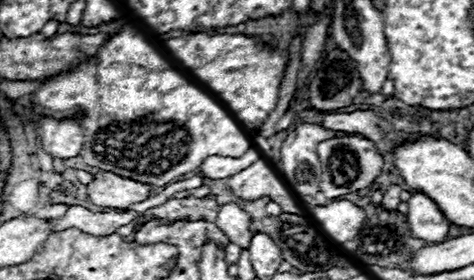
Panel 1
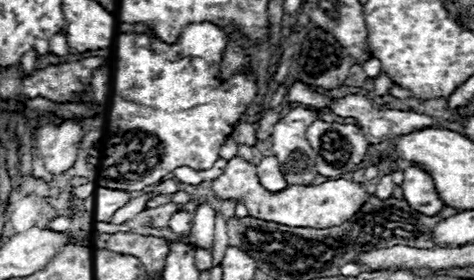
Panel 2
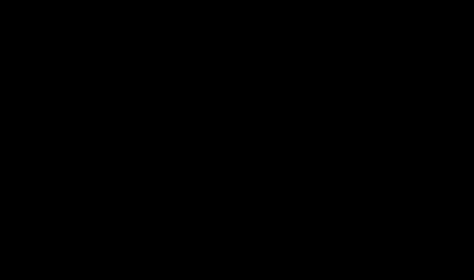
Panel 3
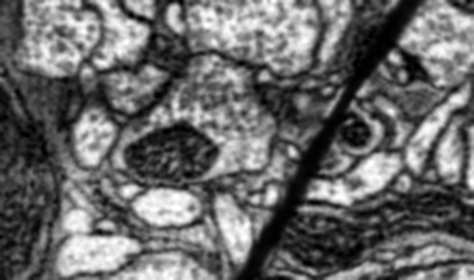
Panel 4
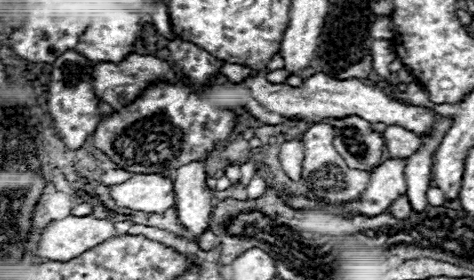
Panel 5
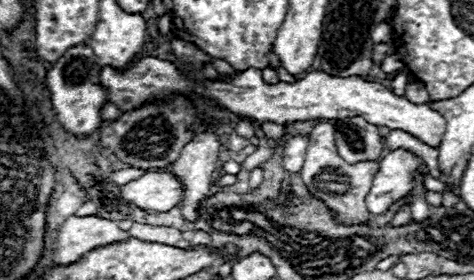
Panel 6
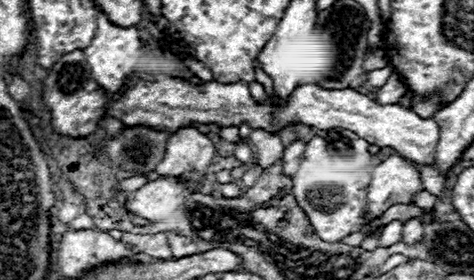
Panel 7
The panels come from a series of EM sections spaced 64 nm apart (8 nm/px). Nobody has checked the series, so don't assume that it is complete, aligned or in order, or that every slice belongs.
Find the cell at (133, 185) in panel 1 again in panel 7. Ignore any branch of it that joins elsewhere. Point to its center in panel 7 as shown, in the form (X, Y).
(158, 201)

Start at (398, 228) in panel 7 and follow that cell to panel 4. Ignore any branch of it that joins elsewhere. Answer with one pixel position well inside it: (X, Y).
(402, 185)

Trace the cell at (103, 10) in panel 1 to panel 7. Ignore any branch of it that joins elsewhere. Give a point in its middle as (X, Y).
(113, 56)

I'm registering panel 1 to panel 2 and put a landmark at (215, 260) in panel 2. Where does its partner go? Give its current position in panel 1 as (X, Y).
(243, 247)

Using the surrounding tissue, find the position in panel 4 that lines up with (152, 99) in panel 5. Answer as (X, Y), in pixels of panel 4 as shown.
(174, 109)

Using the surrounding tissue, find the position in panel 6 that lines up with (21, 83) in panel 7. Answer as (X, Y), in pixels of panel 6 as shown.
(30, 72)

